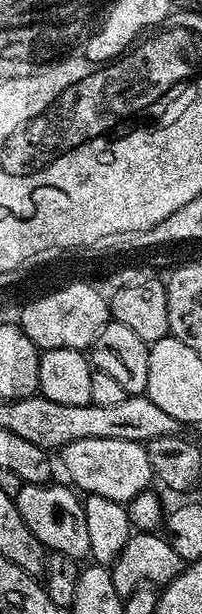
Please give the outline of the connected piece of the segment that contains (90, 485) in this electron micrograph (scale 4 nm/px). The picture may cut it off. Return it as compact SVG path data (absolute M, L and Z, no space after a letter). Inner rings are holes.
M99 438L72 440L72 444L62 447L60 457L67 476L71 478L69 481L83 495L95 494L104 496L104 500L128 504L137 494L147 493L151 489L150 482L155 481L152 464L149 463L149 452L140 442Z

